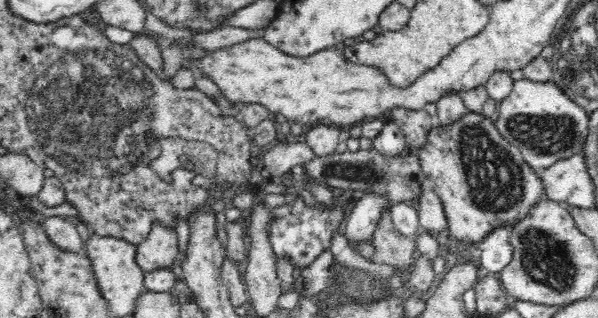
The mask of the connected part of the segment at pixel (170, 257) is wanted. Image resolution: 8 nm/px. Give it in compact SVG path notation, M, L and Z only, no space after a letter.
M153 222L149 236L137 245L135 260L144 272L168 268L180 257L175 229Z

